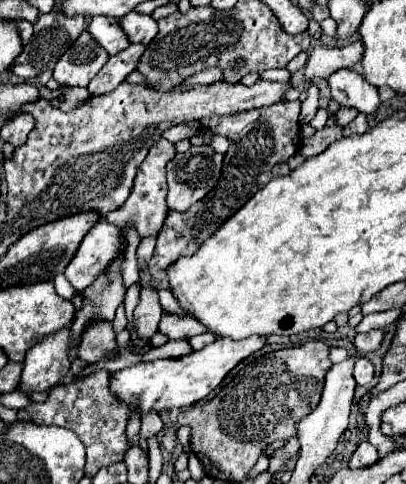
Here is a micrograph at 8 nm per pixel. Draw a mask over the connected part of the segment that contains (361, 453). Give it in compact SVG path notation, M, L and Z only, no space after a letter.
M362 442L350 458L350 468L368 468L380 460L378 450L370 442Z

